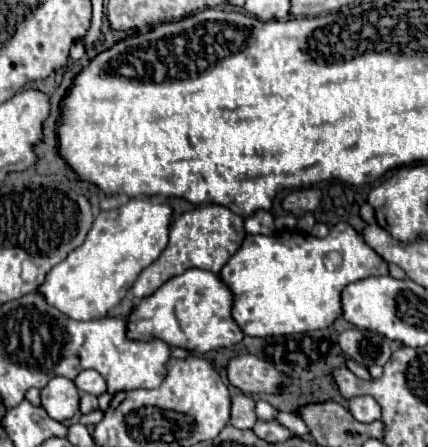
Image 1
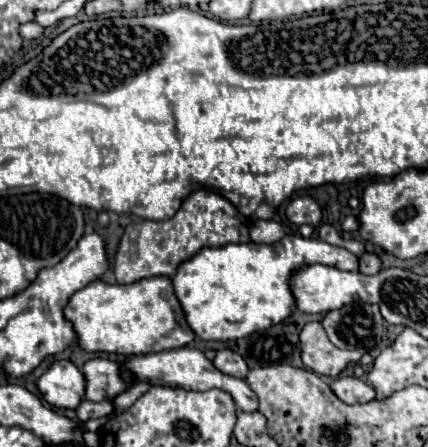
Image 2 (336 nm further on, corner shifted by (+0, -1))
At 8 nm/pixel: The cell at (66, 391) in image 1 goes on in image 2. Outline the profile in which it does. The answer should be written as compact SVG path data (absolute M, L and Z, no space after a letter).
M60 360L40 376L38 390L50 406L76 410L84 396L84 376L72 362Z

